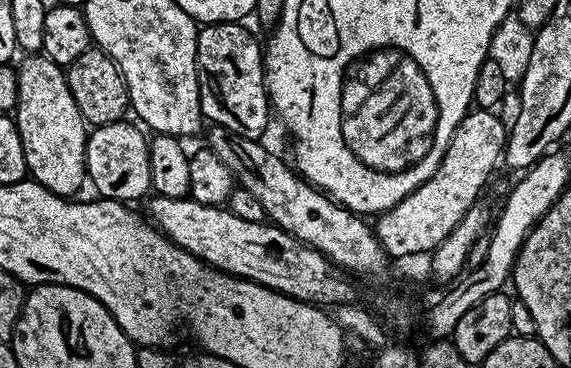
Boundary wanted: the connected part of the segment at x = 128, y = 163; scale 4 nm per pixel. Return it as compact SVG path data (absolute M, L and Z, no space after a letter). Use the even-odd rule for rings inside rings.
M123 119L91 128L86 138L86 175L89 184L94 184L98 192L95 194L99 198L108 201L135 203L151 192L148 163L150 142L137 124L129 125L128 122Z

